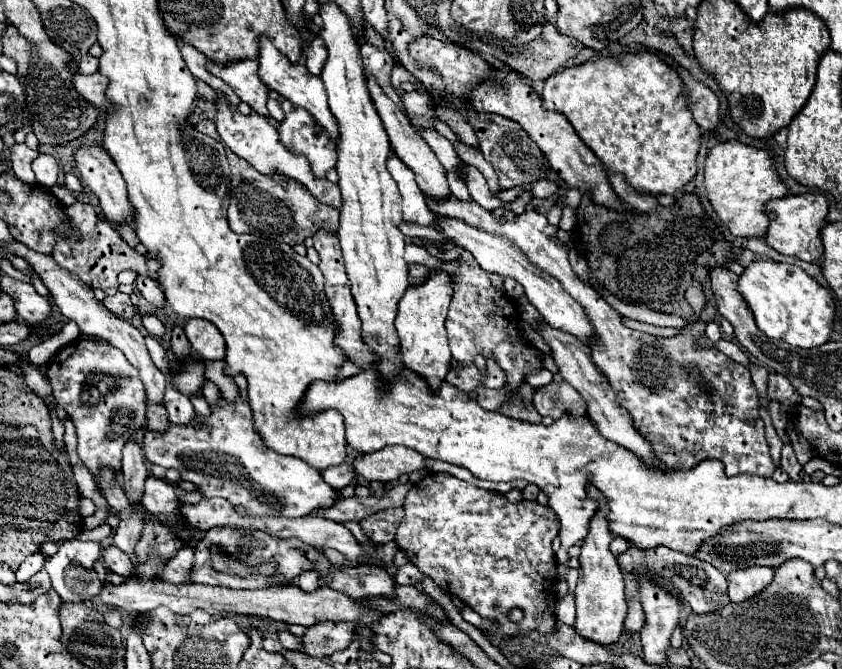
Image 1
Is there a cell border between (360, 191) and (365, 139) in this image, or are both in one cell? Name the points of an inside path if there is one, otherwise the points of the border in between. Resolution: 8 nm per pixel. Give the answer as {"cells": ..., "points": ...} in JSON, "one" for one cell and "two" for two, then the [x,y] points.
{"cells":"one","points":[[366,192],[370,174]]}

